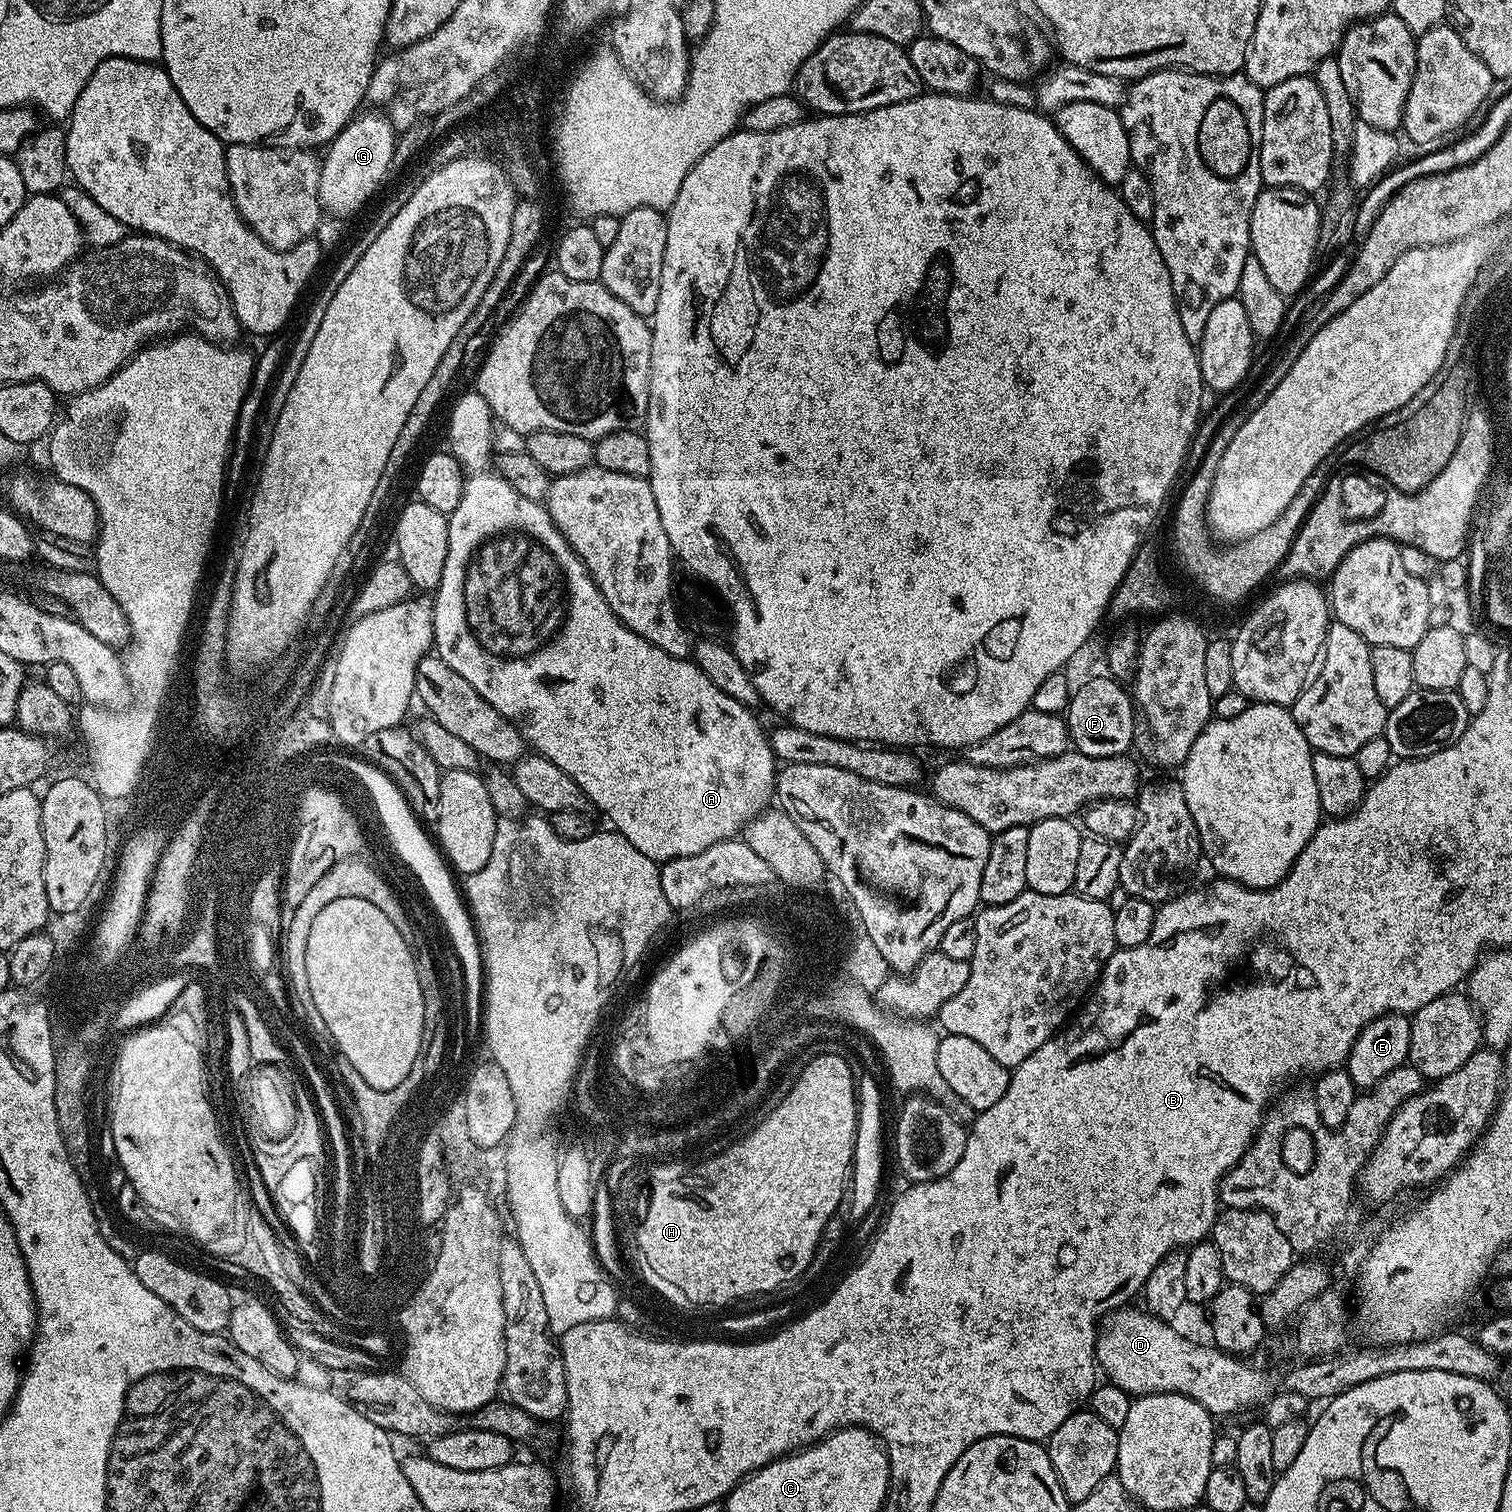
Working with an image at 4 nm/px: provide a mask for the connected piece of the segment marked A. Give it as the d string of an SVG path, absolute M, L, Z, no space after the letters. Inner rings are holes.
M469 390L465 396L460 396L456 400L456 405L452 408L452 413L448 416L448 440L450 451L456 457L456 463L467 475L464 478L464 493L462 494L462 502L458 502L458 506L448 516L448 553L446 554L446 566L442 566L442 578L440 585L434 589L434 599L432 601L432 613L434 614L434 652L435 655L442 658L442 662L446 662L446 666L450 666L450 670L454 670L454 674L462 674L462 678L466 678L466 682L470 682L470 686L474 686L474 690L478 690L478 694L482 694L482 698L486 698L486 702L490 702L490 706L494 706L494 710L498 710L498 714L502 714L507 720L511 720L520 730L521 736L529 745L532 744L539 755L546 757L550 762L554 762L554 766L558 766L558 770L566 770L566 774L570 774L570 778L574 778L574 782L578 782L578 786L586 794L589 805L593 809L597 808L606 819L609 820L611 827L615 831L624 835L633 846L638 846L638 850L642 850L642 854L646 854L646 858L657 862L672 860L675 856L693 856L694 854L702 854L702 850L706 850L710 846L714 846L719 840L730 840L741 835L742 829L750 823L752 819L759 816L761 812L769 807L768 799L773 799L776 790L776 773L778 771L778 761L776 755L772 753L770 736L767 731L760 729L760 724L756 721L757 713L746 707L742 702L734 702L734 698L730 698L730 694L722 694L722 690L718 690L718 686L714 686L714 682L710 682L710 678L706 678L706 674L702 674L702 670L695 662L688 658L671 656L666 654L666 650L662 650L658 646L654 646L650 642L646 642L646 638L642 638L638 634L634 634L621 624L618 617L614 614L614 610L610 610L610 606L606 602L606 598L600 592L600 587L594 582L594 578L588 572L588 567L582 562L582 558L578 558L578 554L569 546L568 539L558 530L558 526L550 518L547 507L539 500L531 500L530 498L522 498L522 494L514 490L514 486L499 475L494 468L494 451L492 452L492 424L494 425L494 417L490 406L486 402L486 398L482 398L479 392Z

